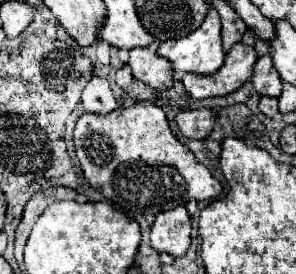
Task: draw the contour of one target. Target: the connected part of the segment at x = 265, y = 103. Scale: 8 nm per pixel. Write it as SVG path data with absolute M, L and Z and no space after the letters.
M260 98L258 100L258 108L264 116L268 118L280 118L280 110L278 110L278 98Z

